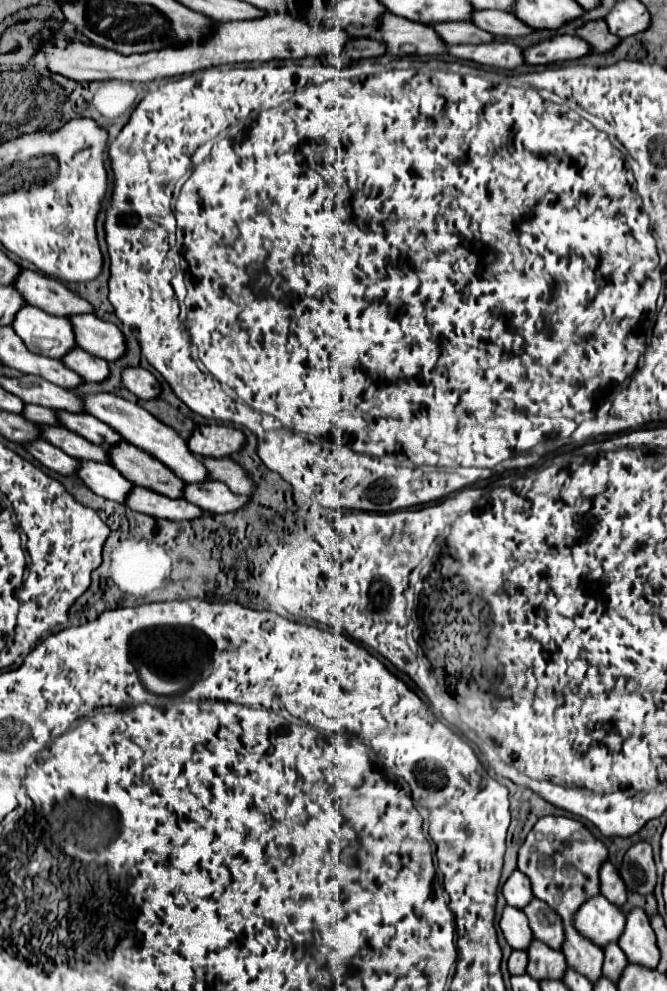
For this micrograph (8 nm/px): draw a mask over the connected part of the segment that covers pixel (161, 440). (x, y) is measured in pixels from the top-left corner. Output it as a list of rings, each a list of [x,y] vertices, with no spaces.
[[[109,393],[89,395],[89,397],[83,397],[83,399],[85,399],[85,411],[89,415],[95,415],[97,419],[101,419],[109,427],[113,427],[131,445],[141,447],[143,451],[149,451],[153,457],[161,459],[161,463],[171,467],[171,471],[175,475],[181,475],[181,479],[185,479],[185,483],[203,483],[203,481],[209,479],[209,471],[205,469],[203,459],[189,451],[187,441],[173,427],[161,423],[157,417],[153,417],[143,407],[139,407],[139,405],[135,405],[131,401],[125,401],[123,397],[109,395]]]

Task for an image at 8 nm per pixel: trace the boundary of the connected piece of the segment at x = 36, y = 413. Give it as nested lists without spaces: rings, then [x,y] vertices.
[[[25,405],[25,419],[33,421],[33,423],[41,423],[41,425],[61,425],[57,419],[57,411],[53,409],[45,409],[45,407],[37,407],[37,405]]]

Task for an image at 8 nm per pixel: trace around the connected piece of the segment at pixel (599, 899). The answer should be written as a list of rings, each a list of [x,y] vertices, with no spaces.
[[[597,895],[579,907],[573,917],[573,927],[579,935],[603,949],[619,939],[625,929],[625,915],[603,895]]]

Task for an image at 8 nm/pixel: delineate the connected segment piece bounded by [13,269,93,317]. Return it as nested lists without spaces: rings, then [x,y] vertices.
[[[23,269],[13,285],[29,305],[43,309],[49,315],[57,317],[73,317],[83,313],[93,313],[93,305],[65,287],[59,279],[47,277],[37,271]]]

